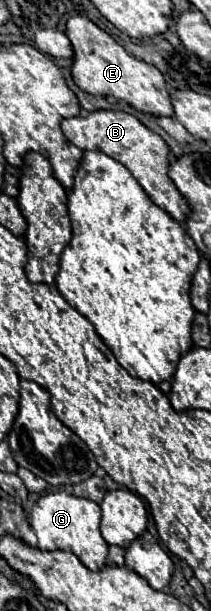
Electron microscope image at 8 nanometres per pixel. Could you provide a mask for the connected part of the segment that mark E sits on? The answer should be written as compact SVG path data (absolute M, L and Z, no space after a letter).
M72 16L66 22L64 32L72 44L72 78L80 90L94 96L114 96L128 102L138 112L150 112L154 116L172 116L170 94L166 90L164 76L152 64L130 56L118 42L114 42L104 30L100 30L86 16Z

